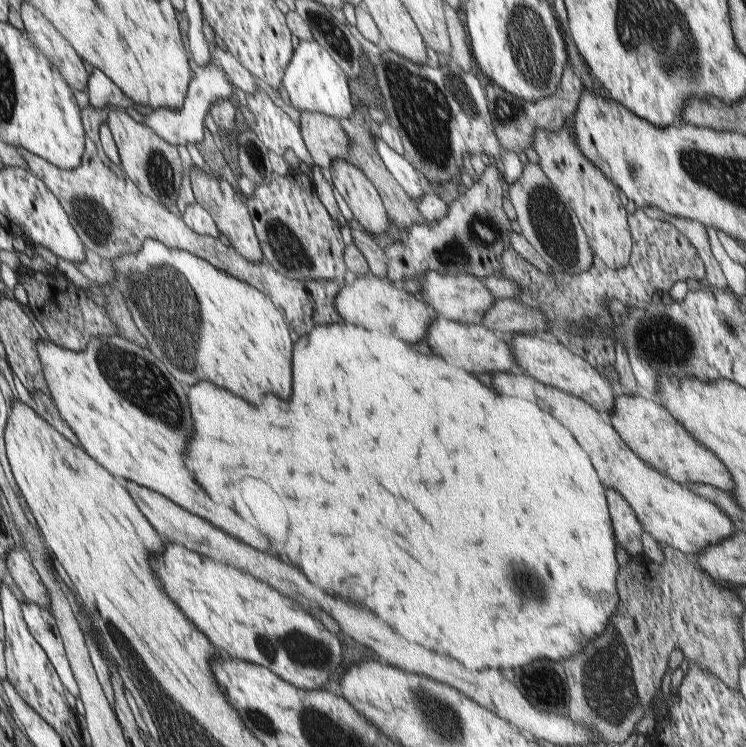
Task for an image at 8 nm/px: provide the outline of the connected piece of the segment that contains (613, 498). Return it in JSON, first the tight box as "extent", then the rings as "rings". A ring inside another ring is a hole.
{"extent":[607,488,644,559],"rings":[[[607,488],[607,498],[610,508],[612,508],[611,516],[614,523],[615,538],[619,541],[620,547],[634,559],[638,554],[644,554],[642,527],[634,510],[630,508],[630,504],[624,500],[624,496],[620,492],[616,492],[614,488]]]}

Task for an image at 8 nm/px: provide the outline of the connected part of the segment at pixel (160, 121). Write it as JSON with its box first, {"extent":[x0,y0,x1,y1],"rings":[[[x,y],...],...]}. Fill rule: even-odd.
{"extent":[145,60,234,146],"rings":[[[217,60],[210,61],[206,66],[197,66],[192,62],[191,92],[188,93],[184,108],[172,110],[169,108],[156,108],[145,116],[147,126],[150,126],[158,136],[176,146],[187,146],[189,143],[198,143],[204,139],[204,118],[210,106],[218,100],[229,99],[234,94],[230,80]]]}

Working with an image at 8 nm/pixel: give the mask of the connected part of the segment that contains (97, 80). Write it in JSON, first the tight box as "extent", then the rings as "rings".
{"extent":[89,69,136,109],"rings":[[[95,69],[92,72],[89,86],[90,103],[98,109],[110,109],[113,106],[133,108],[136,103],[103,70]]]}

